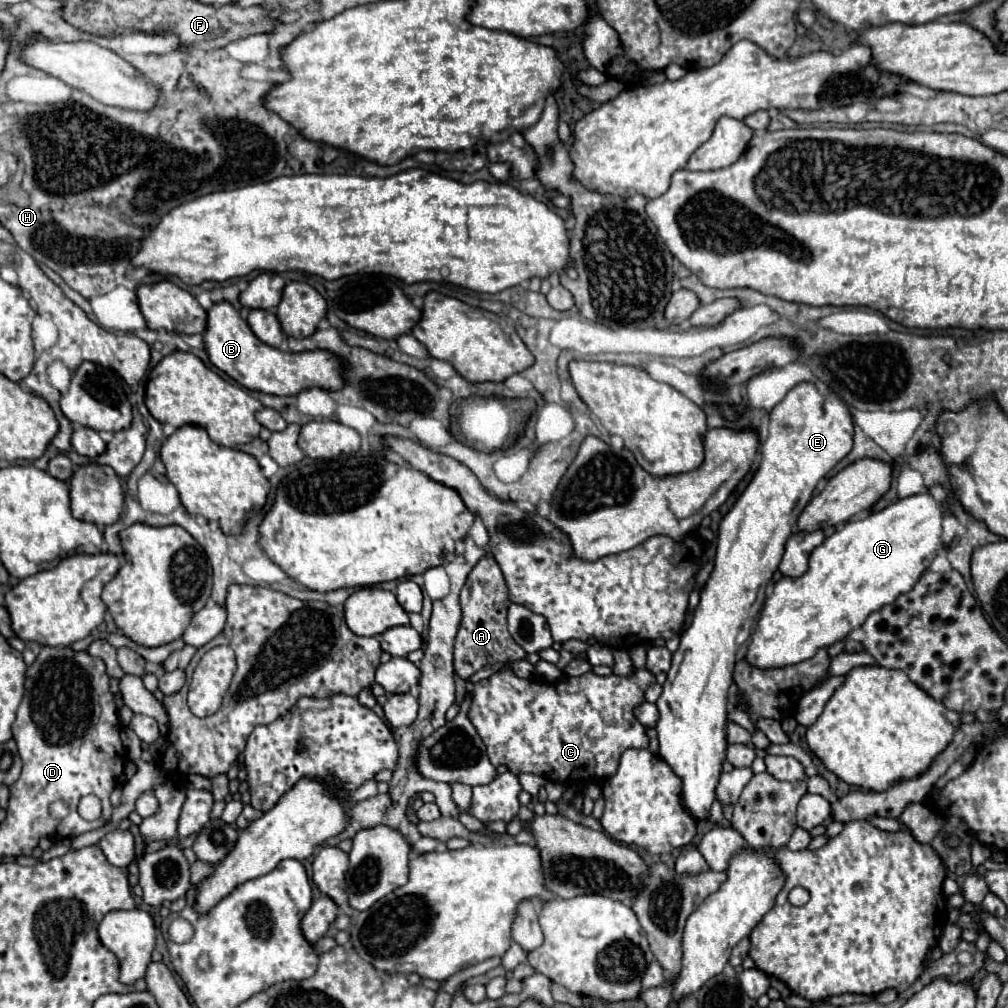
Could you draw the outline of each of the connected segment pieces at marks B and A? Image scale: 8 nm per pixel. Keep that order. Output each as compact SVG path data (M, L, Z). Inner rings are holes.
M228 301L214 303L208 309L206 331L202 337L212 365L246 389L270 395L296 395L302 391L302 387L320 387L332 391L342 387L342 375L338 375L338 359L334 359L334 355L326 355L326 351L306 351L298 355L262 343Z
M484 555L470 571L468 581L460 593L462 603L462 625L454 645L454 669L462 679L468 679L478 669L490 663L506 663L524 659L526 651L518 647L506 627L506 611L510 605L502 571L492 555Z

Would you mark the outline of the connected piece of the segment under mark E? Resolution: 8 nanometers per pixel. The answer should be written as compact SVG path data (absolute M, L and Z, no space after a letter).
M798 383L770 413L770 433L762 443L762 461L736 505L724 515L718 531L716 565L700 593L700 603L694 611L690 629L686 629L678 651L672 655L672 667L668 679L662 685L664 691L656 701L660 714L656 724L659 741L658 754L682 781L680 803L696 819L706 819L716 799L716 785L722 775L722 763L726 759L726 725L728 725L728 689L732 685L732 673L736 653L742 643L748 641L756 617L766 599L766 589L784 553L784 543L790 537L802 509L812 499L816 483L852 449L854 423L848 405L840 397L822 397L814 383Z

